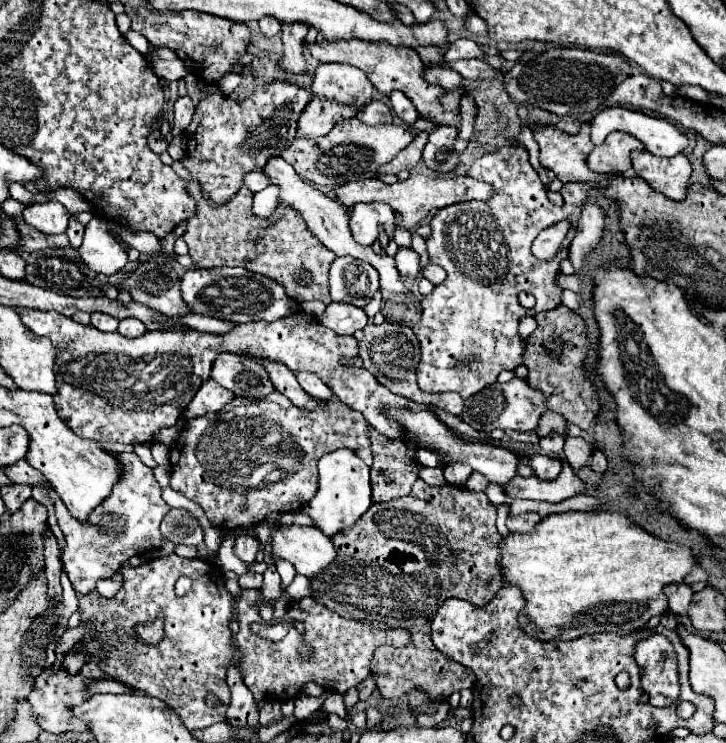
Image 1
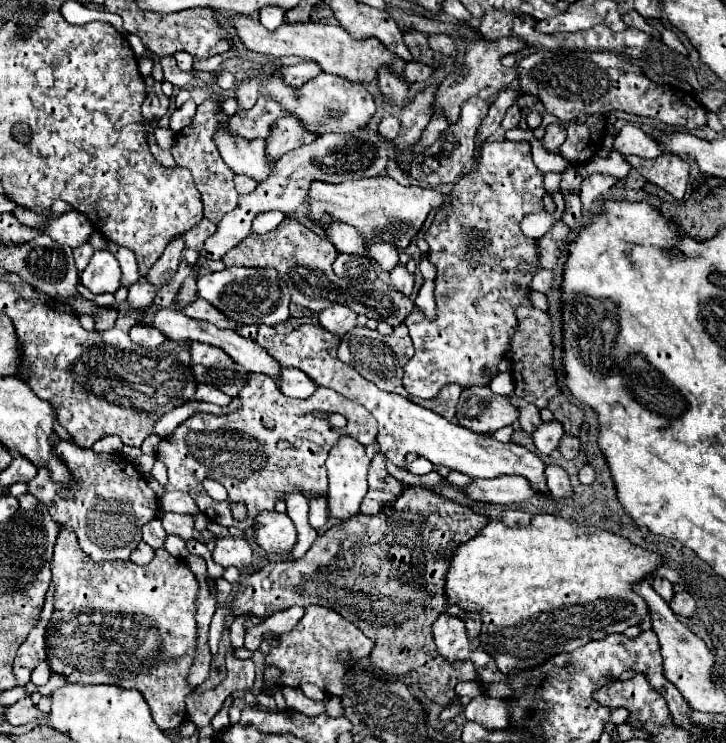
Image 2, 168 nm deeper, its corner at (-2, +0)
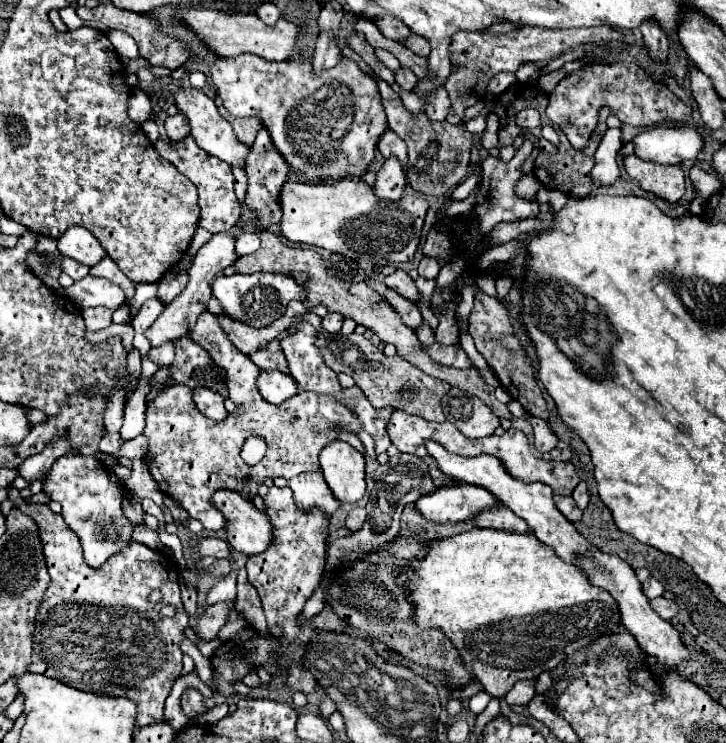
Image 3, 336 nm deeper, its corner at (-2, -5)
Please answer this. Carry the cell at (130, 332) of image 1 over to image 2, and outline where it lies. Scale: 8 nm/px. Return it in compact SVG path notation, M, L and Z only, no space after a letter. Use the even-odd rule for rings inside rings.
M136 325L136 327L130 329L130 339L132 339L134 343L142 345L142 347L154 349L154 347L162 345L168 337L166 337L164 333L160 333L160 329L156 329L156 327L142 327L142 325Z

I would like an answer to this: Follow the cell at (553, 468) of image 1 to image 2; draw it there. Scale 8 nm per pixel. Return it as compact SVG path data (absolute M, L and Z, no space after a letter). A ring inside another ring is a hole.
M548 465L546 467L546 479L548 479L548 489L550 489L550 495L554 499L570 499L574 497L574 491L572 491L572 485L568 481L568 475L562 467L556 467L556 465Z

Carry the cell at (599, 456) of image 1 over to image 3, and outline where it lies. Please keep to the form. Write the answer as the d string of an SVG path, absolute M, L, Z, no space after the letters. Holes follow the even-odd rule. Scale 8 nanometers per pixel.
M580 480L578 482L578 486L574 488L574 492L572 492L572 498L576 500L576 504L580 506L580 510L584 510L586 508L586 504L588 504L588 500L590 500L590 496L588 496L588 486L586 486L586 482L584 480Z

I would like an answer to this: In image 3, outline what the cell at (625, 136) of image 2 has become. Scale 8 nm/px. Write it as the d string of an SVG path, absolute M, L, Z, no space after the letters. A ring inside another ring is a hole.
M652 128L634 138L636 156L656 164L682 164L694 160L702 148L702 136L696 128Z

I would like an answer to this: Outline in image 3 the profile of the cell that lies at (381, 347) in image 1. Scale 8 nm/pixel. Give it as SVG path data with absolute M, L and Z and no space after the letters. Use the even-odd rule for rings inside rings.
M320 330L320 352L324 354L324 362L334 370L334 372L346 372L354 378L356 386L362 388L362 392L368 396L372 406L384 408L384 406L394 406L406 414L422 416L424 420L434 420L434 422L444 422L444 410L440 406L442 396L452 388L448 382L438 380L432 382L422 370L412 366L406 358L400 354L396 356L386 356L376 344L366 340L362 334L328 334ZM400 386L416 386L420 390L420 398L414 398L412 402L400 398Z

